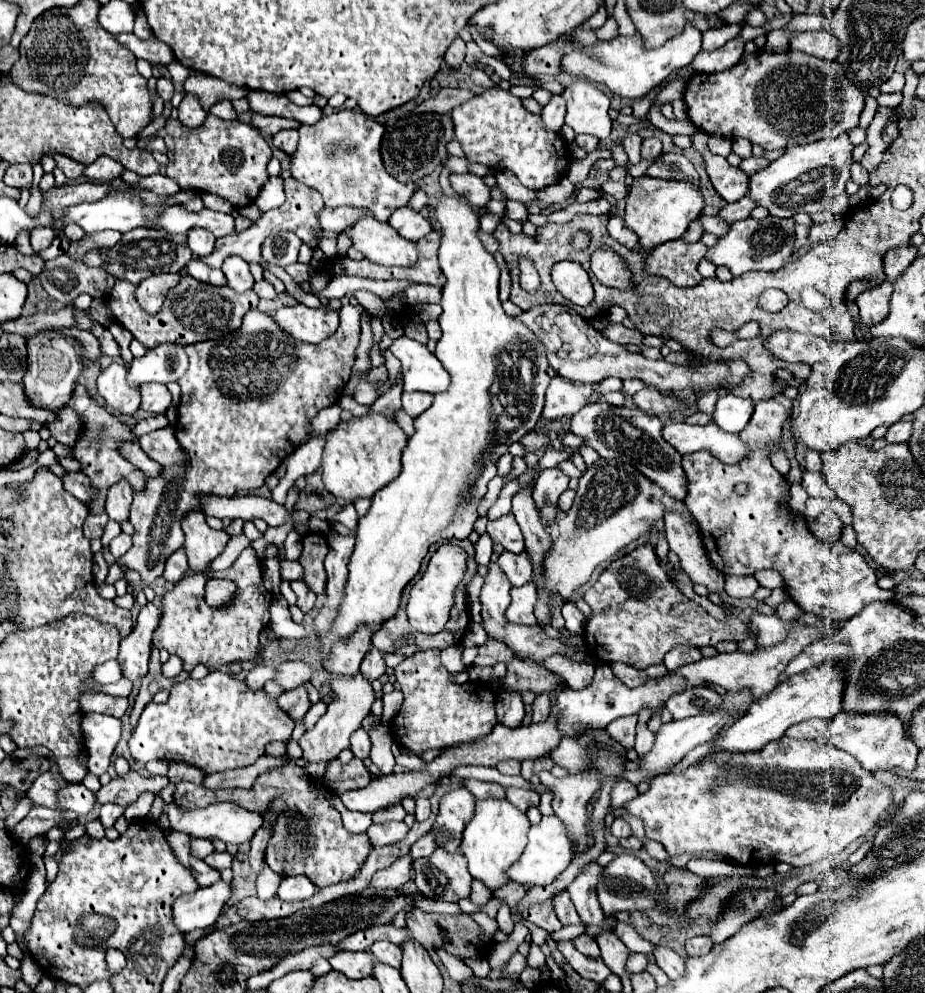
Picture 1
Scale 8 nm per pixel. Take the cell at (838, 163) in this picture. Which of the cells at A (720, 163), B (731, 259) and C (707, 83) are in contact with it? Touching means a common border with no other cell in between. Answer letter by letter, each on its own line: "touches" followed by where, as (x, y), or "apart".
A: touches (748, 184)
B: touches (781, 217)
C: touches (817, 140)

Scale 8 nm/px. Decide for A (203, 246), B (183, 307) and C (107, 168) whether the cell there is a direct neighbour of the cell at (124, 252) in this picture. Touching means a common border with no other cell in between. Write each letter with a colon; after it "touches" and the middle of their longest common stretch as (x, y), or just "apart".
A: touches (188, 245)
B: touches (127, 280)
C: apart

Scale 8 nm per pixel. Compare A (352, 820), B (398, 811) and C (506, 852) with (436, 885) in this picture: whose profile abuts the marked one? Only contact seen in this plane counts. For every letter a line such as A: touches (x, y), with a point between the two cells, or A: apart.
A: apart
B: apart
C: touches (466, 863)

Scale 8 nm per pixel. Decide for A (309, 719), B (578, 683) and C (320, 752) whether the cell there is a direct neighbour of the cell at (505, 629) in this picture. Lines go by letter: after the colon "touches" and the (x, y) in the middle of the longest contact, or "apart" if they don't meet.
A: apart
B: touches (550, 656)
C: apart

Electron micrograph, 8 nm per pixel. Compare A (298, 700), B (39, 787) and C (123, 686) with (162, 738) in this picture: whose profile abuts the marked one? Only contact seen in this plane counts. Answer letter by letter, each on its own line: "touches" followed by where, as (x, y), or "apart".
A: touches (284, 711)
B: apart
C: apart

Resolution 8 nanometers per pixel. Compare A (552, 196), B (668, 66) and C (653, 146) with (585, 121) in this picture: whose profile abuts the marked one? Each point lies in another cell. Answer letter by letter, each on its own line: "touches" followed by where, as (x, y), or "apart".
A: apart
B: touches (588, 79)
C: apart

